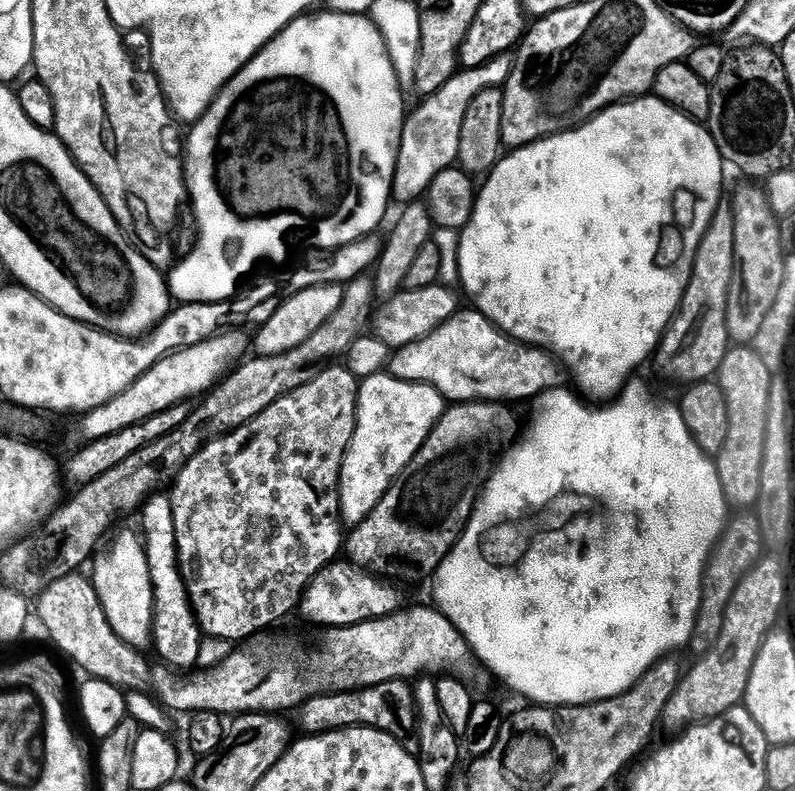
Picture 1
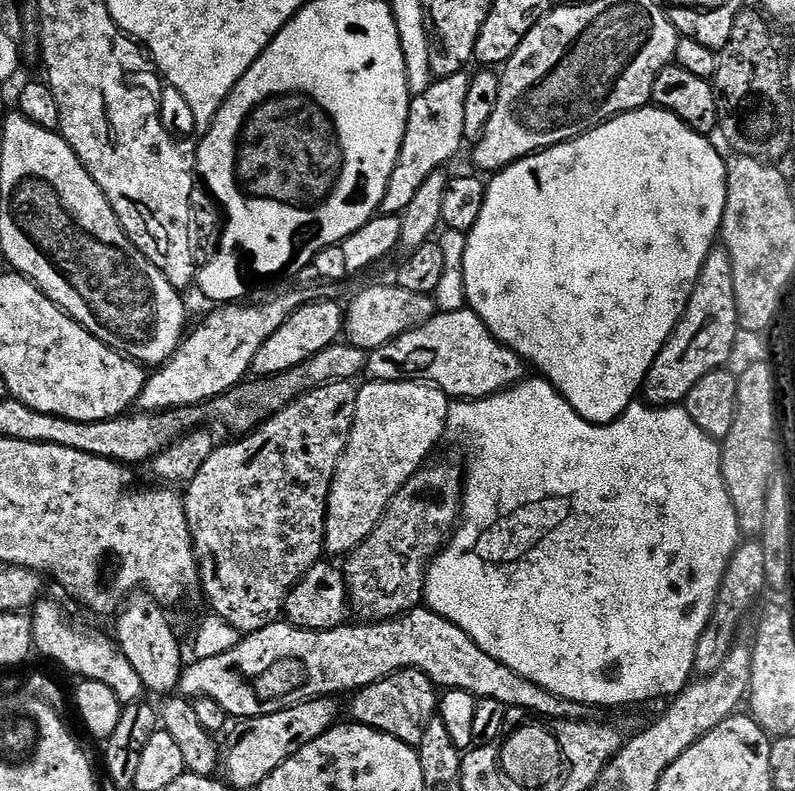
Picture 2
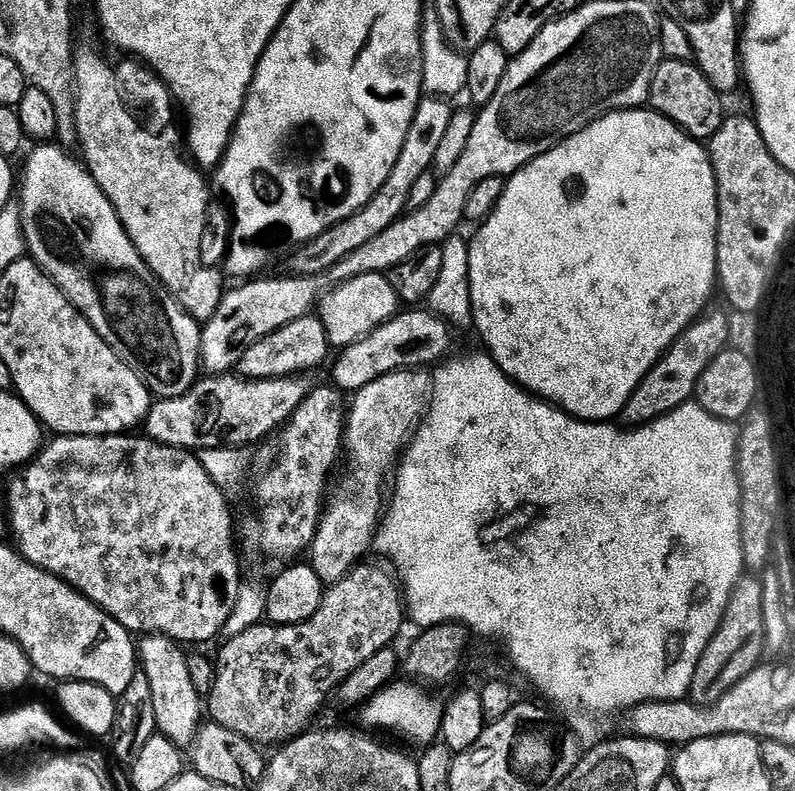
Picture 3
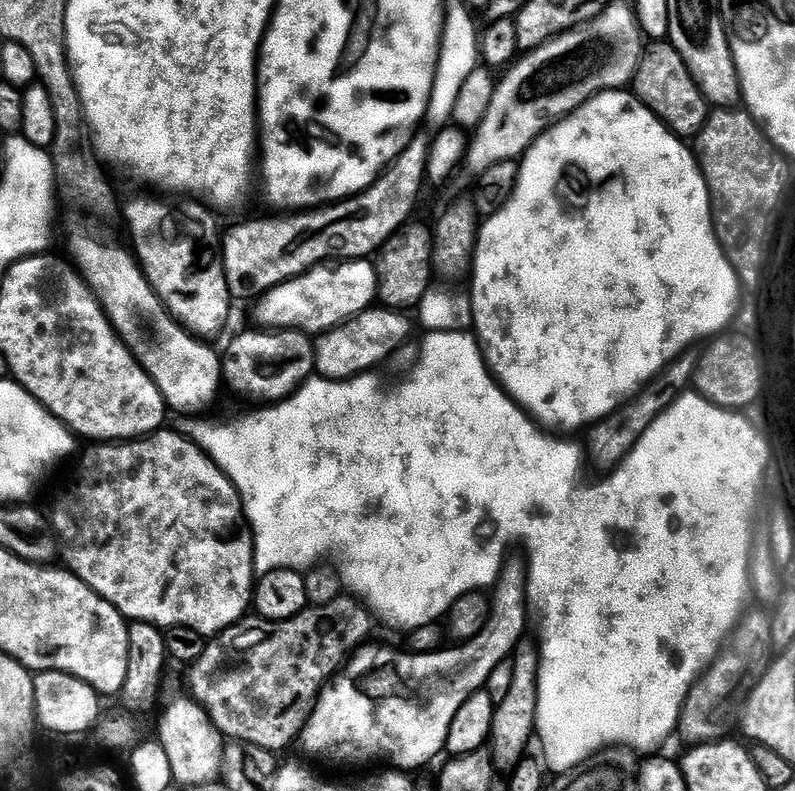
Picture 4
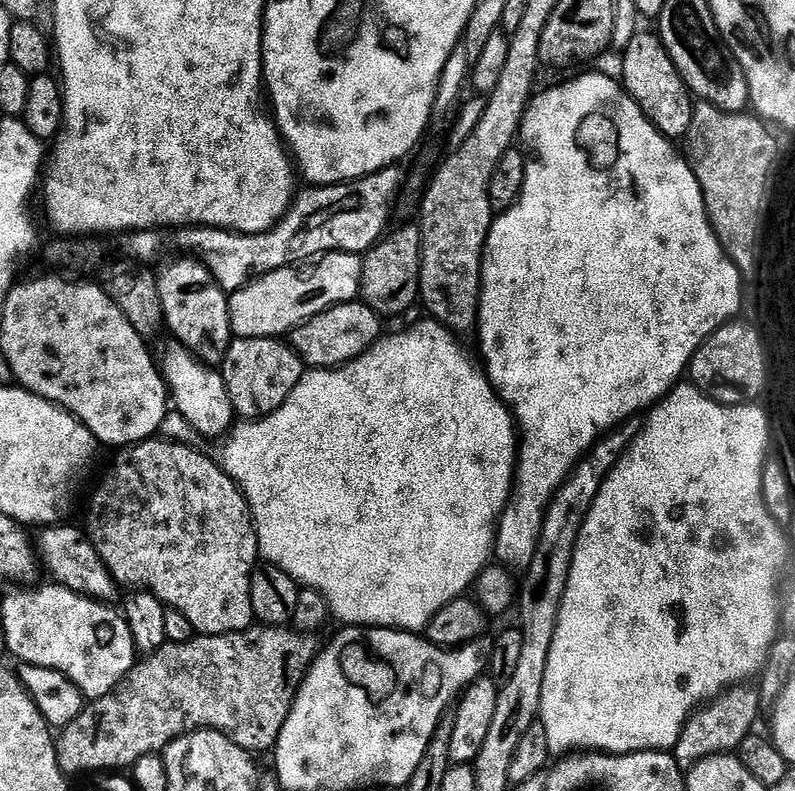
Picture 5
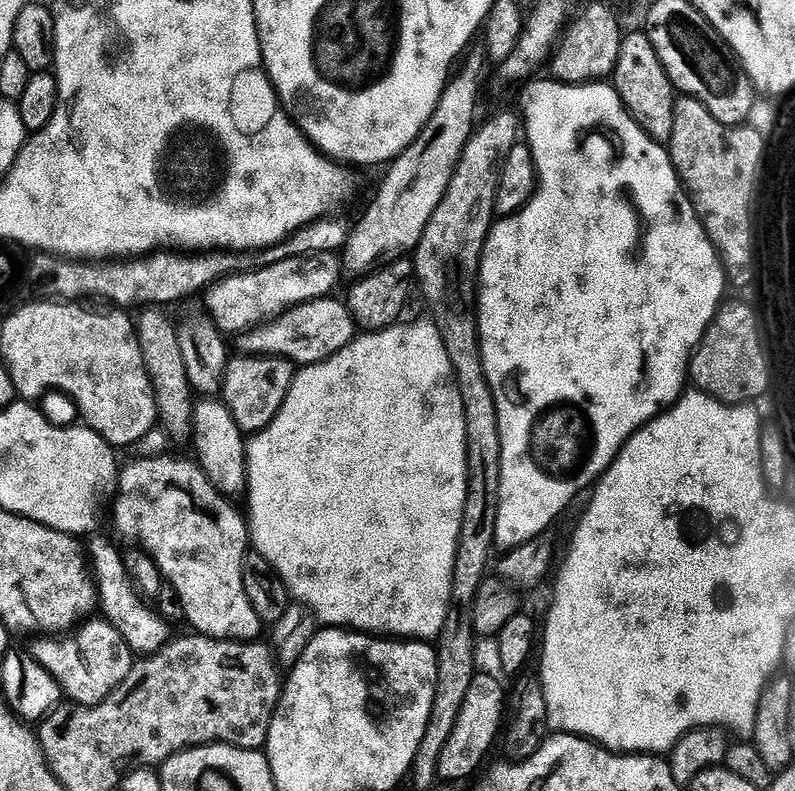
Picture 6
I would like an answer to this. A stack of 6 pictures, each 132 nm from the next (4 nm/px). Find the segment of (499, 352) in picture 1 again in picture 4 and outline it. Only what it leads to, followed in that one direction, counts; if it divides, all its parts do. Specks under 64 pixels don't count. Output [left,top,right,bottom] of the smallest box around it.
[314,306,408,380]

